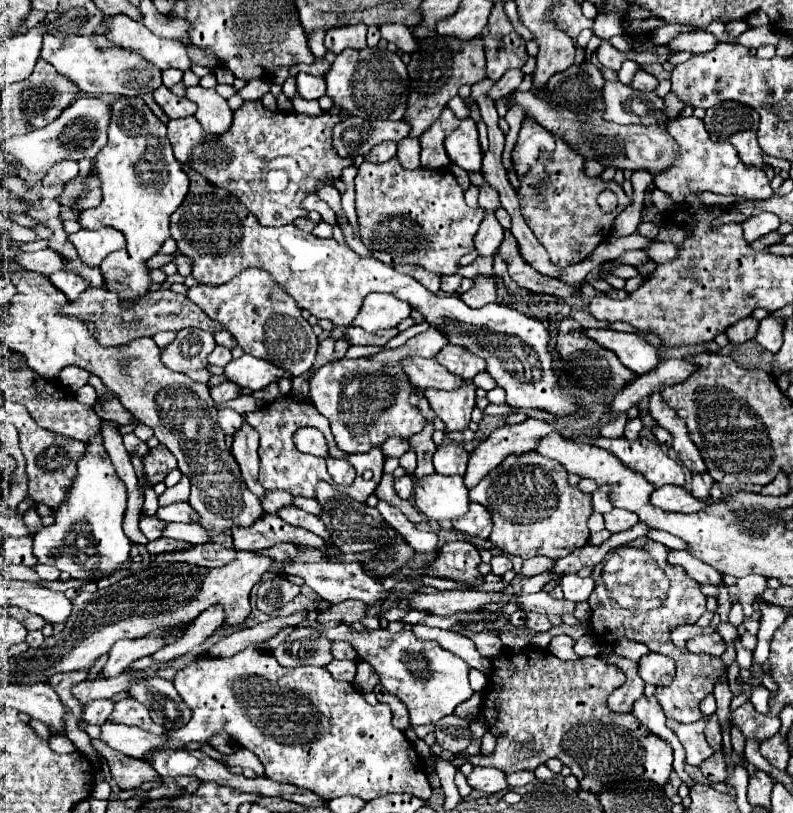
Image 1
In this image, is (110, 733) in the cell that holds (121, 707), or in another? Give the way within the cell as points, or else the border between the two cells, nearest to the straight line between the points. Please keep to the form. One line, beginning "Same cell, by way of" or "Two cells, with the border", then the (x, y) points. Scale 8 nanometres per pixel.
Two cells, with the border (108, 721), (114, 722), (115, 724), (141, 728), (141, 730), (152, 732), (154, 735), (166, 734)

